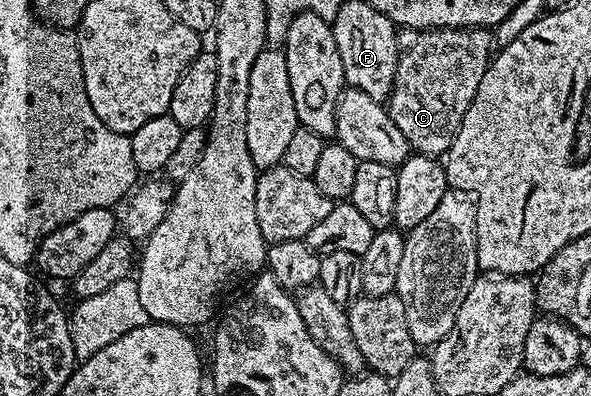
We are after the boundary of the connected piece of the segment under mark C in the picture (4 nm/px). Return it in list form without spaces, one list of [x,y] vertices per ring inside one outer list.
[[[444,26],[442,30],[397,31],[397,67],[387,109],[395,128],[403,132],[410,151],[440,159],[448,154],[463,116],[495,54],[492,29]]]

